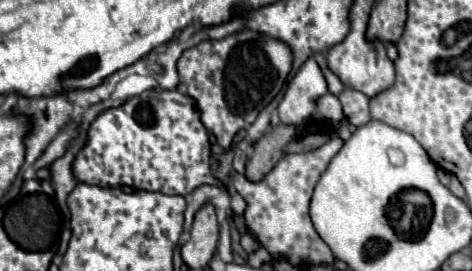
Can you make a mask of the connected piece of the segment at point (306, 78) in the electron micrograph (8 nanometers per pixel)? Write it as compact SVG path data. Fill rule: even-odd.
M308 59L290 81L284 99L278 105L280 123L298 127L316 111L316 99L328 93L324 75L314 59Z

